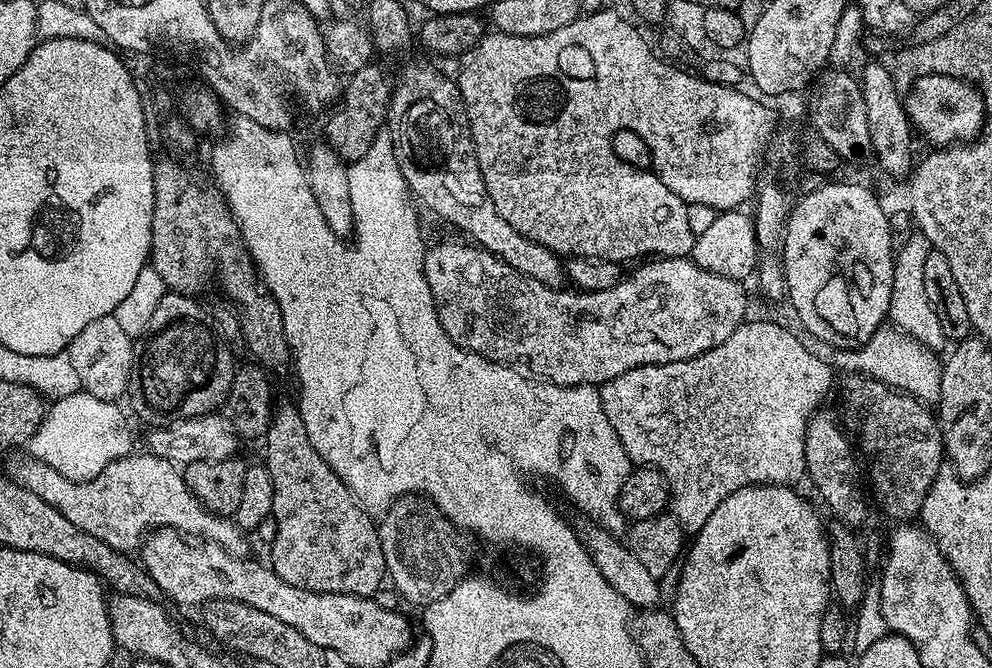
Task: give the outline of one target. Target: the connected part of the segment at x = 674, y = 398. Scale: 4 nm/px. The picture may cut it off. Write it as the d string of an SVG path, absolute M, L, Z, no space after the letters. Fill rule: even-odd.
M745 322L740 325L722 346L714 346L714 350L706 350L697 355L698 362L698 380L686 366L686 360L682 362L670 362L669 364L647 364L626 370L626 374L618 374L618 378L608 380L599 385L600 401L602 410L622 446L626 450L628 459L636 466L651 466L658 468L664 477L668 480L668 491L670 493L670 512L676 517L676 521L684 527L685 533L695 534L706 526L706 518L718 510L718 506L734 490L751 488L753 484L783 484L785 486L799 485L799 480L805 479L805 461L804 461L804 436L807 430L808 421L813 413L821 407L820 399L832 388L832 377L834 371L826 362L820 360L814 353L808 349L804 340L800 341L792 332L787 332L780 324L751 324Z

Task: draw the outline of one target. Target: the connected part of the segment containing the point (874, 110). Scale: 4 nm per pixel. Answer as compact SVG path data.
M872 60L860 74L861 92L864 101L866 102L867 110L867 126L869 127L870 142L872 146L871 153L873 157L876 156L881 168L890 176L900 178L907 177L914 166L914 156L912 160L912 136L914 137L914 130L911 126L911 120L908 117L908 112L904 109L903 99L901 93L896 89L896 86L890 78L890 74L886 69L882 68L879 61Z

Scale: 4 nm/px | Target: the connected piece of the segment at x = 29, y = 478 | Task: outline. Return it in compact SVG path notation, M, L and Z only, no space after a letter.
M147 450L141 452L141 456L136 456L137 454L120 456L117 460L110 461L102 470L102 474L98 474L92 480L79 482L66 479L41 460L35 460L27 454L14 457L6 466L6 472L17 488L25 488L38 494L42 502L54 506L62 515L70 518L70 522L74 522L74 526L78 526L80 532L94 534L94 538L102 538L106 546L125 554L132 554L139 549L144 537L158 528L172 528L181 536L188 538L188 512L196 516L196 507L201 505L200 501L192 495L177 465L153 456Z

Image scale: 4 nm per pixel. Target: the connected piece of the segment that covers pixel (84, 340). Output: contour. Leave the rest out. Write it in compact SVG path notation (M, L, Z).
M115 315L90 322L82 334L73 338L66 351L70 362L74 362L74 371L83 391L94 394L94 398L115 402L127 393L134 371L134 340L122 331L122 326L118 326Z

